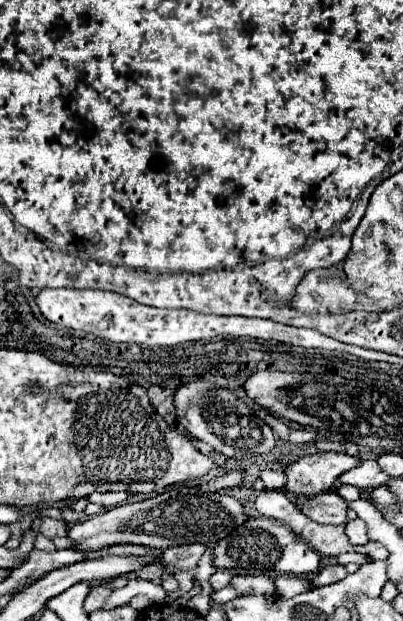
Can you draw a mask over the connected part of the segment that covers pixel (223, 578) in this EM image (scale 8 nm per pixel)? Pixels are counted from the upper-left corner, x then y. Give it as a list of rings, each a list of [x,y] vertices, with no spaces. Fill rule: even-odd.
[[[216,570],[210,576],[210,586],[212,586],[212,590],[220,590],[220,588],[228,586],[230,580],[232,580],[232,572],[228,572],[228,570]]]

